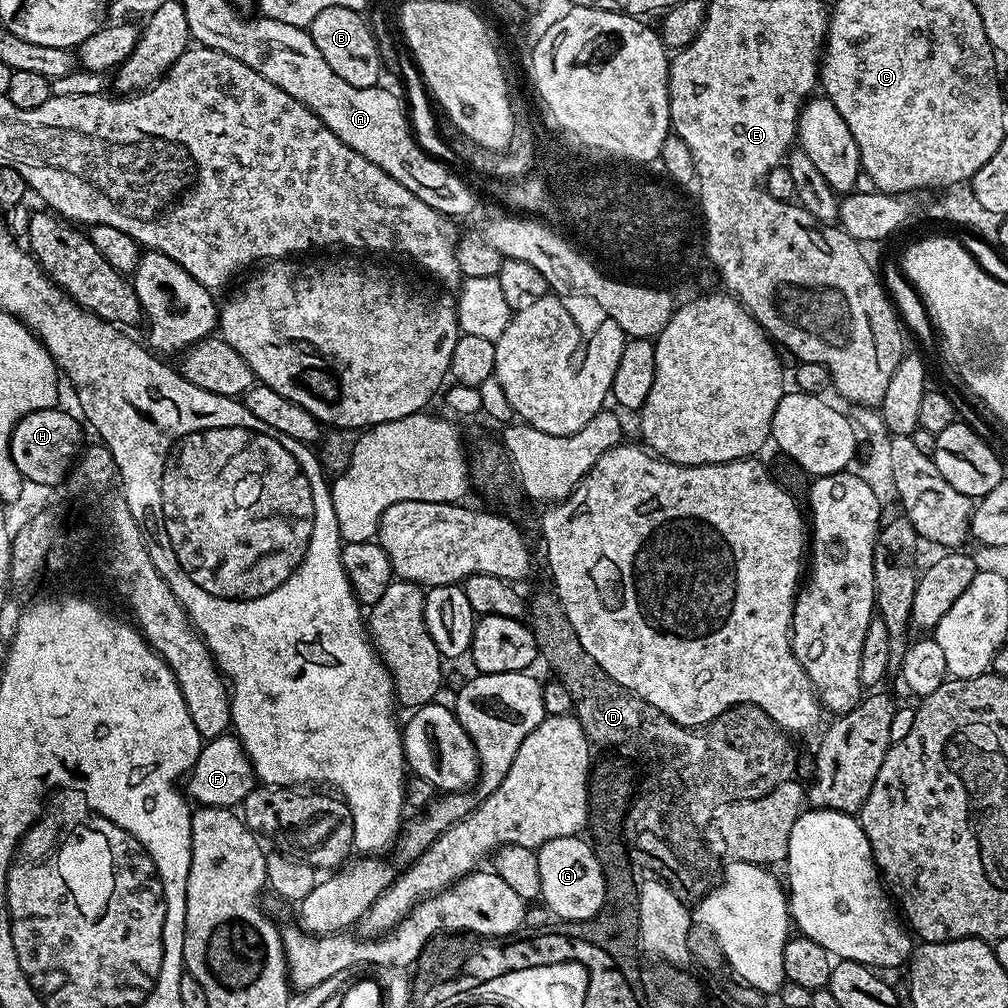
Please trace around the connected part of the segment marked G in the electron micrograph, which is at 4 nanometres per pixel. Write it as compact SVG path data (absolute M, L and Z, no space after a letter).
M580 836L554 838L536 852L538 876L542 878L540 894L554 915L566 920L595 920L606 902L606 870L596 856L596 849Z

